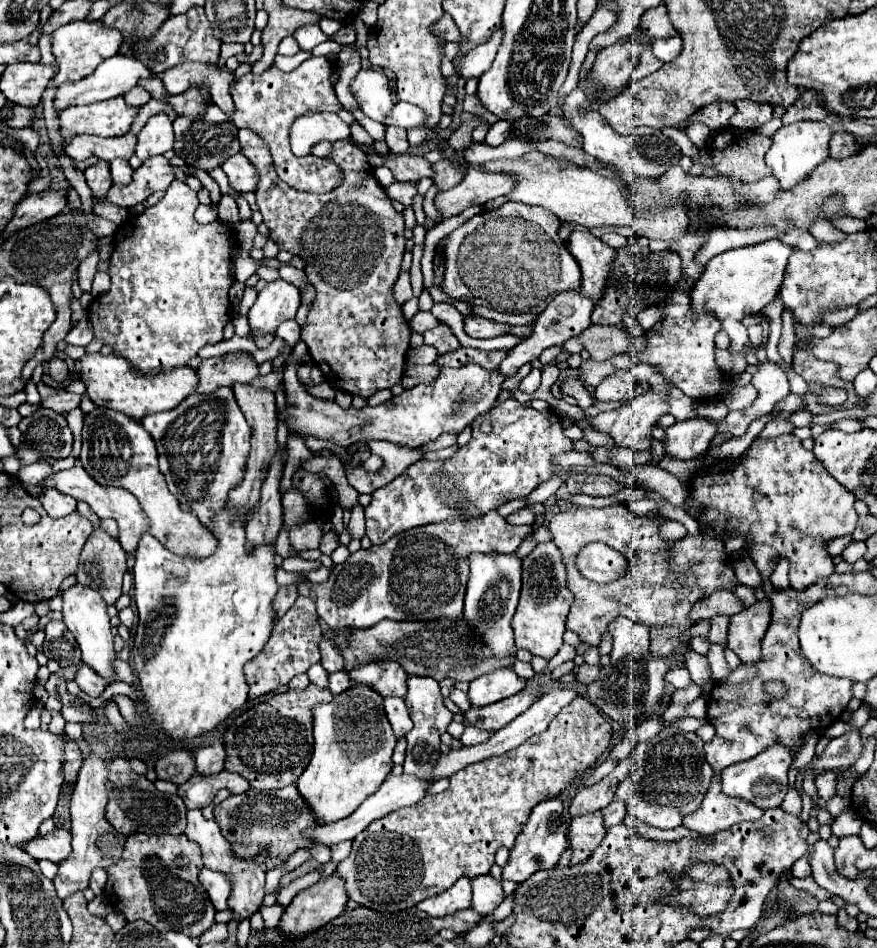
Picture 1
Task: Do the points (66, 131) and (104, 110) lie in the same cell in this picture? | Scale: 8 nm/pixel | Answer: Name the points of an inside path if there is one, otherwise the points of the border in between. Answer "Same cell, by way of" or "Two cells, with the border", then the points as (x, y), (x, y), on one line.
Same cell, by way of (86, 124)

